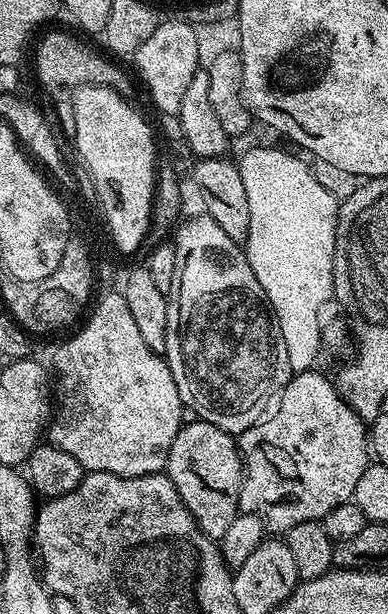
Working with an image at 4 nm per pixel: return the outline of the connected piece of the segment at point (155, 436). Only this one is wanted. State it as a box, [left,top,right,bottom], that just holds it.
[45,293,185,476]

